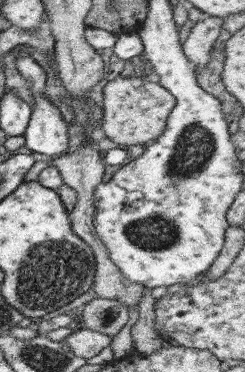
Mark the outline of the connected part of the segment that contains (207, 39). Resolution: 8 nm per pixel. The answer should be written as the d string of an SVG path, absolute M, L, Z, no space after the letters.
M208 16L202 21L197 21L190 29L188 37L184 39L181 50L188 61L195 65L196 71L209 62L212 43L216 41L220 33L223 20L221 17Z

